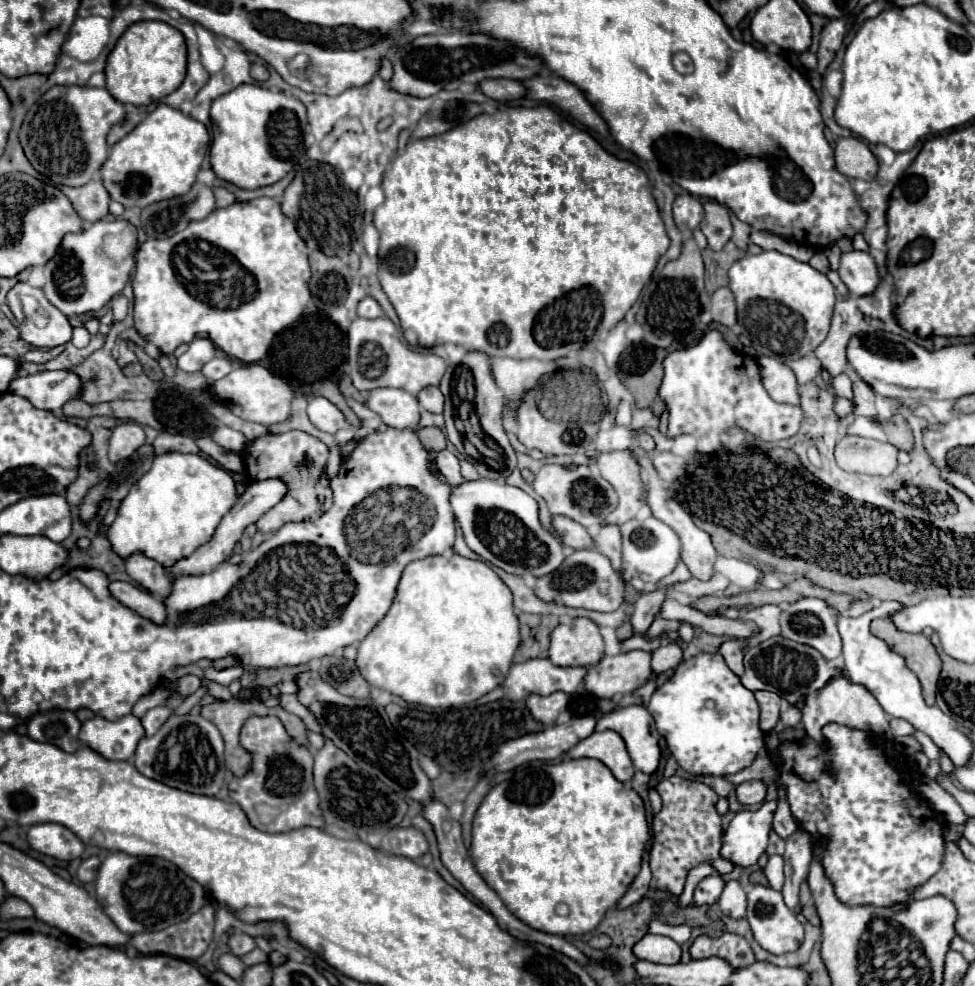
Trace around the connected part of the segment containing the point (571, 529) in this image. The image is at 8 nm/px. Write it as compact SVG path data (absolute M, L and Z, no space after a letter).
M554 517L554 531L560 535L562 543L566 543L572 549L592 549L594 547L594 539L590 531L586 531L580 523L568 517Z

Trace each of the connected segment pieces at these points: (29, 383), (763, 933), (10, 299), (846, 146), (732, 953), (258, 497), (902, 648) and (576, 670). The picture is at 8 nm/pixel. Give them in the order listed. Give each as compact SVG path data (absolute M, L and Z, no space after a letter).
M43 371L10 381L8 391L28 399L38 409L58 411L80 389L80 379L68 371Z
M754 885L748 893L748 913L746 919L750 923L752 935L758 941L758 945L772 953L772 955L784 955L788 951L796 951L802 941L804 941L804 927L798 921L798 917L794 915L794 911L790 911L784 901L782 901L782 893L774 891L770 887L762 887L762 885Z
M16 283L6 297L6 303L10 307L10 311L14 313L16 321L18 321L18 329L24 341L36 345L36 347L56 347L60 343L68 343L72 337L72 325L68 323L68 317L64 313L60 313L60 309L56 309L42 293L42 289L30 287L26 283Z
M856 137L838 139L834 153L836 153L836 169L842 175L864 181L872 181L872 177L876 177L878 161L864 141Z
M722 933L720 937L708 937L698 935L694 943L688 949L690 959L708 959L708 957L720 957L728 961L734 969L742 969L744 965L752 965L754 953L748 945L748 941L738 933Z
M278 477L278 479L266 479L266 481L254 481L246 487L246 491L240 495L240 499L236 501L236 505L222 517L220 525L216 527L216 533L212 535L212 539L208 543L204 543L200 549L196 549L188 559L180 559L174 567L166 569L166 575L170 579L176 579L180 575L200 575L200 573L210 573L214 571L220 563L224 563L232 551L234 551L234 545L240 541L244 529L252 523L256 523L264 513L268 513L268 509L276 507L284 495L288 493L288 485Z
M874 619L870 623L870 629L876 637L884 639L892 651L906 659L908 669L912 669L922 683L924 701L928 705L934 705L936 683L940 675L940 657L930 639L924 633L900 633L900 629L896 629L896 625L892 625L888 619Z
M532 659L510 667L502 687L506 697L516 701L530 693L550 695L554 691L576 693L582 687L586 667L558 667L550 659Z

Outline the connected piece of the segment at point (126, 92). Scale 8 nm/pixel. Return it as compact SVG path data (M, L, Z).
M162 21L132 23L110 51L104 75L106 89L120 103L150 105L166 97L186 75L186 43L182 33Z

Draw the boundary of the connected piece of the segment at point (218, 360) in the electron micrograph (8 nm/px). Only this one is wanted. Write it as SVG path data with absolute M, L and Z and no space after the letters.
M218 353L212 361L208 361L202 369L202 375L206 375L210 381L218 381L218 379L222 379L224 375L228 375L230 371L232 371L232 359L230 357L226 357L226 355L222 355L222 353Z

